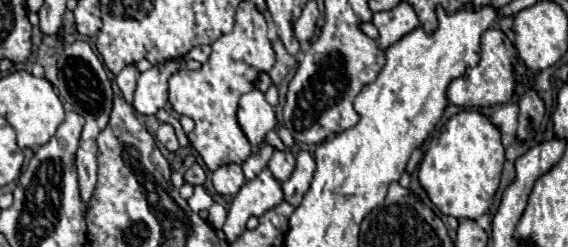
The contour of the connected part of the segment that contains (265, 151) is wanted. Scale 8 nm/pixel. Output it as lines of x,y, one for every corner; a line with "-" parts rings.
262,144
262,148
258,148
248,160
242,162
242,170
244,170
246,180
256,178
256,176
268,166
268,160
270,160
272,152
274,152
274,146
270,146
270,144

